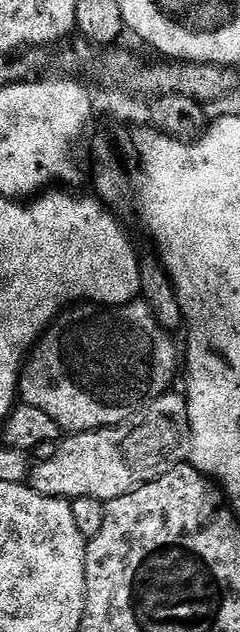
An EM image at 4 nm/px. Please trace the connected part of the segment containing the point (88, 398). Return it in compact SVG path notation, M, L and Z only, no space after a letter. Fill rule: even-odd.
M142 300L124 302L121 306L103 306L100 304L74 304L61 311L54 318L53 322L46 328L44 334L37 340L37 345L29 351L25 365L21 367L21 381L19 383L19 398L22 403L31 408L39 408L59 424L59 428L66 435L82 434L88 430L102 430L108 426L117 426L120 422L125 422L134 412L141 409L148 403L149 399L166 393L173 382L173 377L179 374L179 346L173 343L174 336L166 327L157 322L156 316L152 314L150 308Z

